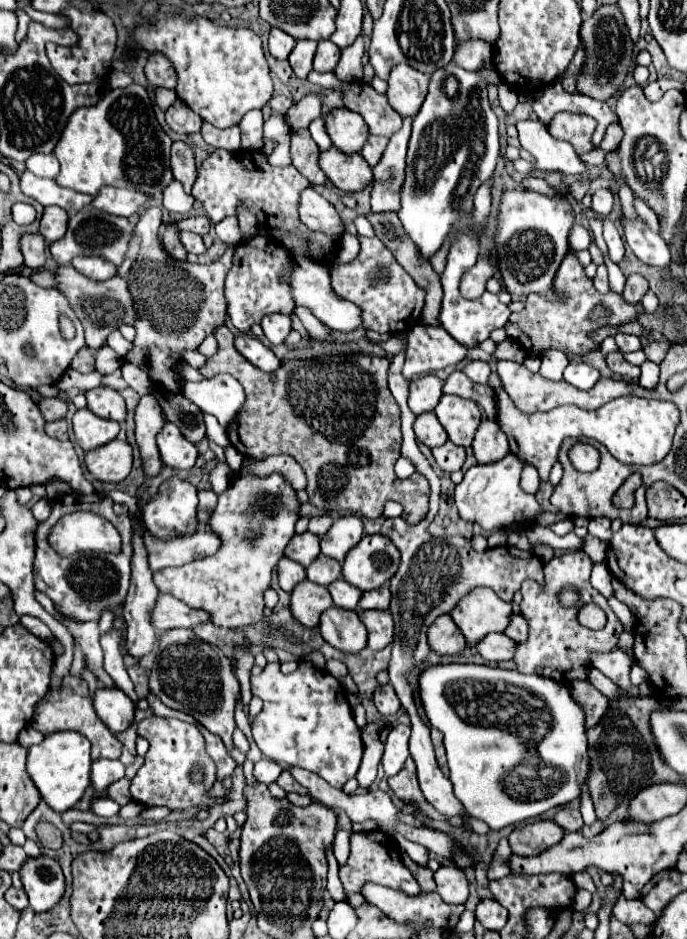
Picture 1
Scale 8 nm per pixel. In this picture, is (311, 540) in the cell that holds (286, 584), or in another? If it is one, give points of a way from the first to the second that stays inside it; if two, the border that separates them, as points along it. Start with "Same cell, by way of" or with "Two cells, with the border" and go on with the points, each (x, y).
Two cells, with the border (284, 557), (290, 558), (291, 560), (293, 560), (293, 562), (298, 562), (301, 566), (303, 566), (303, 568), (306, 569)

